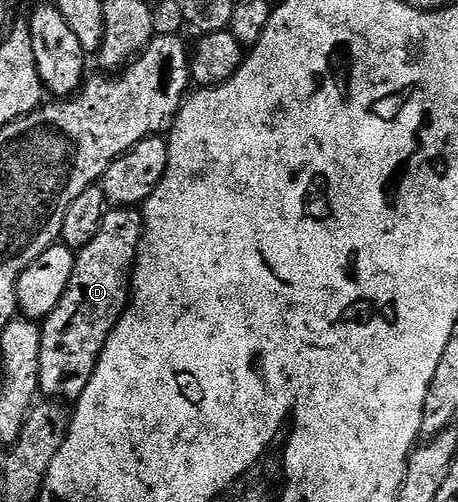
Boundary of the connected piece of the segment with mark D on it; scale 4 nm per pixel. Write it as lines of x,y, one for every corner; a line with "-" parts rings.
133,207
107,210
100,233
77,252
72,281
60,305
41,324
38,390
50,401
77,401
88,389
108,337
130,306
134,262
144,230
144,215

